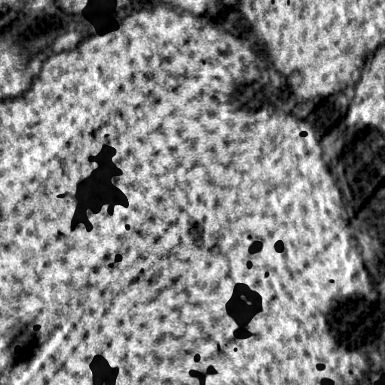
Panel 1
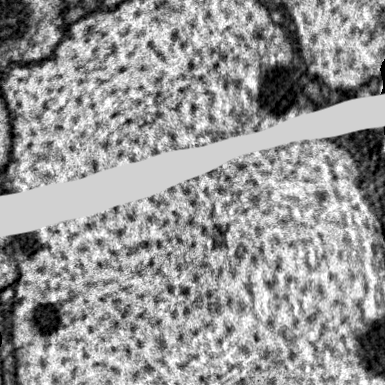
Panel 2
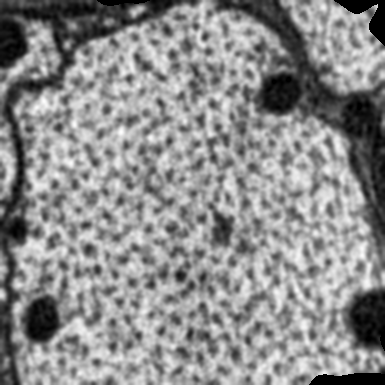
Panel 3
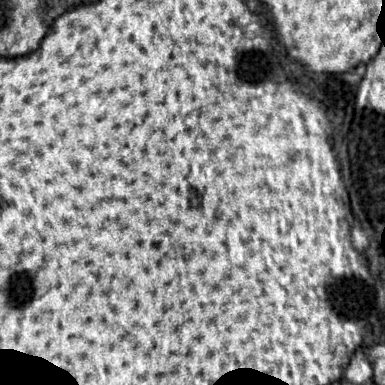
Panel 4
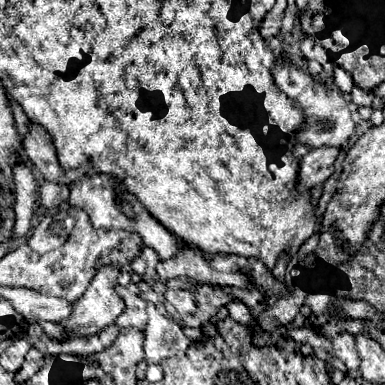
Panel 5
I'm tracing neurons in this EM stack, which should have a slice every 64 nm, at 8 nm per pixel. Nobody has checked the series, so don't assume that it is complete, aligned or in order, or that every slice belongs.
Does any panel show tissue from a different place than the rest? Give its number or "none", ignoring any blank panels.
5

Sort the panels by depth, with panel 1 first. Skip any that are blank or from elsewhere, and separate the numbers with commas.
1, 3, 4, 2

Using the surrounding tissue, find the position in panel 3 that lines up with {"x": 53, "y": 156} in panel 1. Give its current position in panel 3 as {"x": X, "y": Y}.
{"x": 81, "y": 148}

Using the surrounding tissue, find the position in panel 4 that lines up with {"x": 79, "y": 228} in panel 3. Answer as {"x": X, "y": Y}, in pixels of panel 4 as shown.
{"x": 50, "y": 200}

